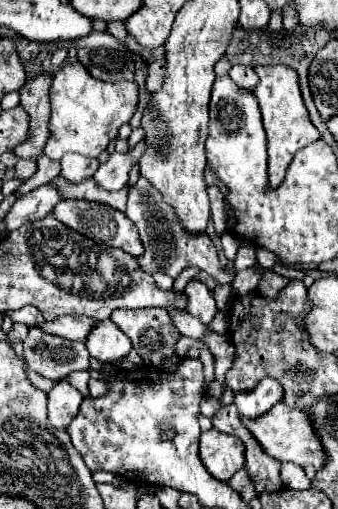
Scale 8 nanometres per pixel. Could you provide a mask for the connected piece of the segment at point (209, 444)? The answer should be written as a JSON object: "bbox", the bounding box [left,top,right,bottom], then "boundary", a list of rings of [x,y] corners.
{"bbox":[200,428,244,482],"boundary":[[[212,428],[200,436],[200,458],[214,478],[228,482],[244,468],[244,444],[236,436]]]}

